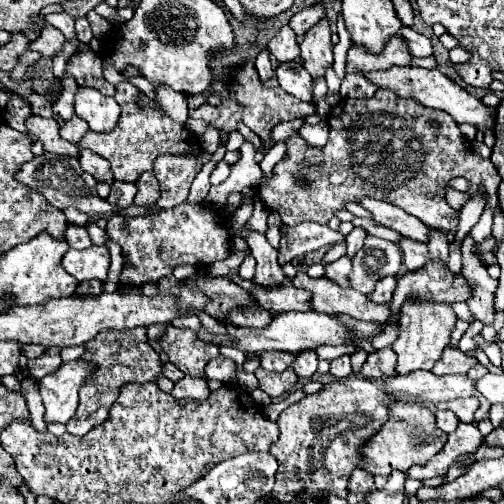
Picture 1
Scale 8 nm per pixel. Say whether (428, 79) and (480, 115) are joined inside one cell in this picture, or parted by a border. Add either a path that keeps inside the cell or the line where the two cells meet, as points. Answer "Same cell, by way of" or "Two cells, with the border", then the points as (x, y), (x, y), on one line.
Same cell, by way of (454, 107)

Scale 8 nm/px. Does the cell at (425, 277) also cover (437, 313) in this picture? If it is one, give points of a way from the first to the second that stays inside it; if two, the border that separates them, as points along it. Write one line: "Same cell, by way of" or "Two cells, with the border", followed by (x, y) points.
Two cells, with the border (396, 321), (398, 314), (400, 314), (401, 312), (402, 306), (404, 306), (404, 304), (406, 304), (407, 301), (424, 301), (446, 303), (451, 305)

